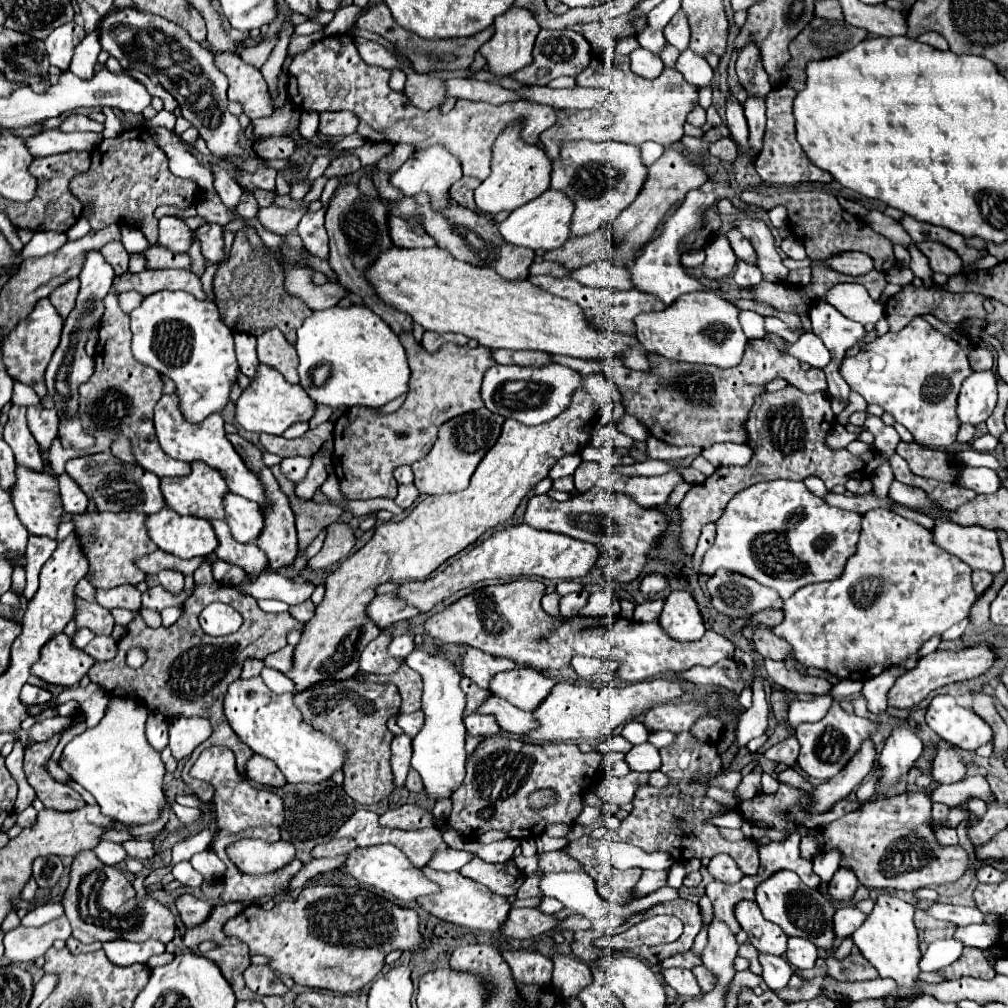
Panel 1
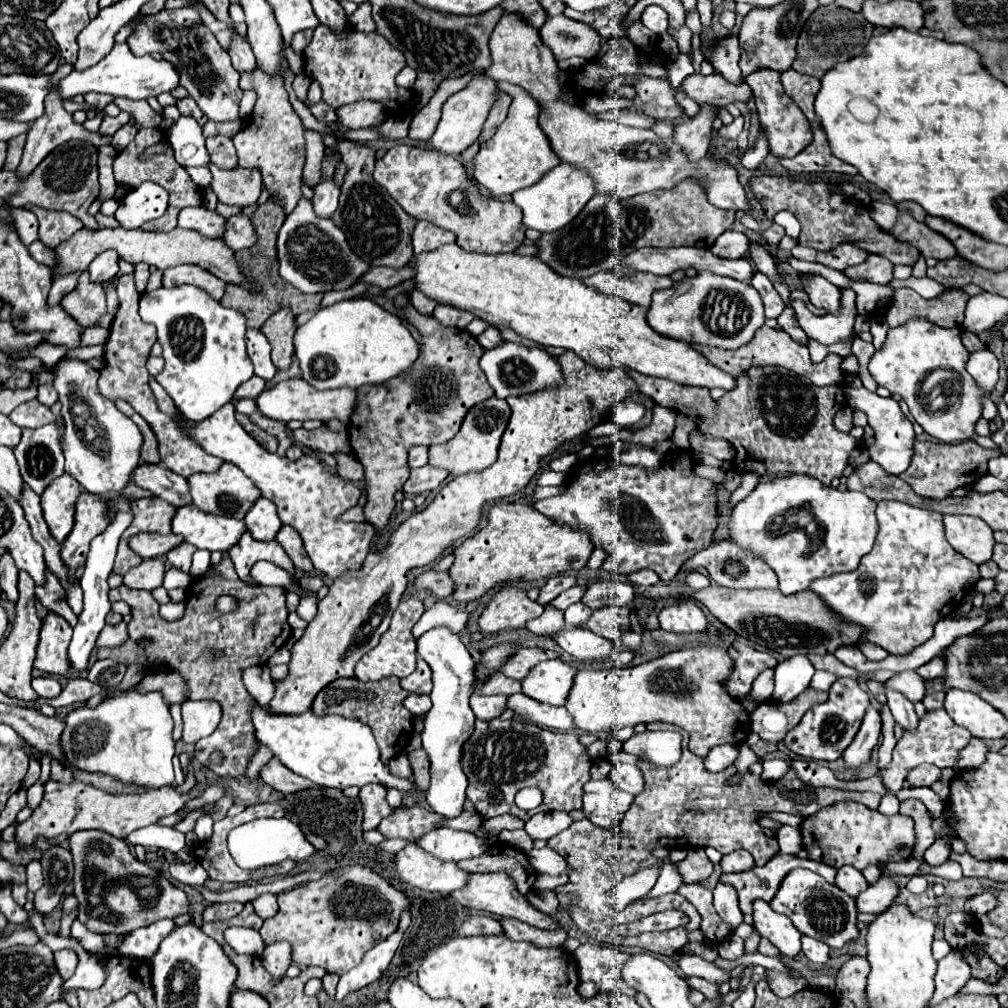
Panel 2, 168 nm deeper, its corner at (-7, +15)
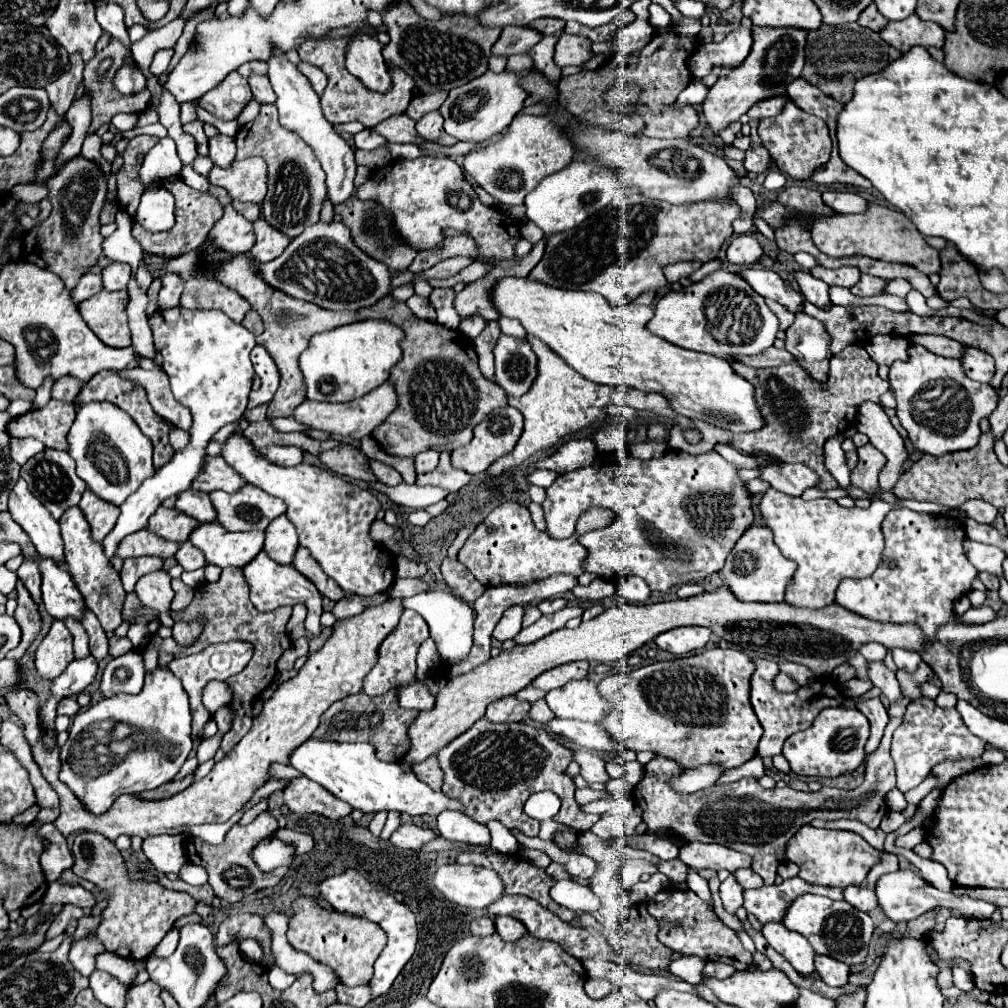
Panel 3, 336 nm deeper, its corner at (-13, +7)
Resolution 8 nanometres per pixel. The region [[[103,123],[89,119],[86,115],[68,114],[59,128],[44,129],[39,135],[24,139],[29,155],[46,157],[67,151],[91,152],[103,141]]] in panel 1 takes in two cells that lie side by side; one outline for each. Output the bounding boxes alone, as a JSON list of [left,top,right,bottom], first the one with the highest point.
[[59,114,104,134],[24,128,103,157]]

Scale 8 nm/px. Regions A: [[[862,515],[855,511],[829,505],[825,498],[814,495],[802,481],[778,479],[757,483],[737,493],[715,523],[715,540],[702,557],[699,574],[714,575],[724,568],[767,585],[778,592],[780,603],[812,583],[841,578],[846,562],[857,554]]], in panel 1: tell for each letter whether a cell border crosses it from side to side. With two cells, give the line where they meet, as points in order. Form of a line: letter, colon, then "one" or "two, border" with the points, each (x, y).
A: one

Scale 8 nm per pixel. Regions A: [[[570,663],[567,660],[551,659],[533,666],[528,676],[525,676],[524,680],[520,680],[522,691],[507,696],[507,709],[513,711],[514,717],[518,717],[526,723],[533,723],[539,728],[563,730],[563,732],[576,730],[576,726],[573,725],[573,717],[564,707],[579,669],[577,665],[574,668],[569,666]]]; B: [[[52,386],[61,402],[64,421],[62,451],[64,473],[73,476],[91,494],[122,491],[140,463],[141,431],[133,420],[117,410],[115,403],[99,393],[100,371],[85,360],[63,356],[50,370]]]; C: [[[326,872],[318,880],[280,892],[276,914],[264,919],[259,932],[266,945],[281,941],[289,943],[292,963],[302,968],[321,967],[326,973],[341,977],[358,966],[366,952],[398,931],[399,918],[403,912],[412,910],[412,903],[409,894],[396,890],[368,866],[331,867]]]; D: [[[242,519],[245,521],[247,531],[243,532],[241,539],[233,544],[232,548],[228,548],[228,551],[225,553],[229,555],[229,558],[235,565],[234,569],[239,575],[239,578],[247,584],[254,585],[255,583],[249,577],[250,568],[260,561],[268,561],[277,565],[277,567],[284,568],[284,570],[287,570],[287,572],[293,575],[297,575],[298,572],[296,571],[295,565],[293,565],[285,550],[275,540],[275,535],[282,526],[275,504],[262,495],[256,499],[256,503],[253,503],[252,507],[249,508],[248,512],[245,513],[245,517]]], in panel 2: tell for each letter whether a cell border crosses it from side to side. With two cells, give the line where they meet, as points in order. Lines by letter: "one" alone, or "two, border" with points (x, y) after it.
A: two, border (521, 691), (538, 701), (563, 706)
B: one
C: one
D: two, border (247, 530), (254, 539), (263, 541), (274, 539)

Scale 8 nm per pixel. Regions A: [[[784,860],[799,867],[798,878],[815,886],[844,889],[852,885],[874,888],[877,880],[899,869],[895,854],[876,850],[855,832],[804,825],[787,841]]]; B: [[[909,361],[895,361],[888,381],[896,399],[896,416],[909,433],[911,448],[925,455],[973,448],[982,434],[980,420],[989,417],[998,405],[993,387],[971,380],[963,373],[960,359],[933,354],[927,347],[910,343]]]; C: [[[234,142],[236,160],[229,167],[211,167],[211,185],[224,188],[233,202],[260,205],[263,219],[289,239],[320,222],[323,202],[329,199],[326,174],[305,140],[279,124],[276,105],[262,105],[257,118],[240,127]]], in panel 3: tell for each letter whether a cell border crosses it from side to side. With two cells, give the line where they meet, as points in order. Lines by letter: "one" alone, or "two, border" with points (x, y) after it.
A: two, border (883, 852), (866, 873), (865, 885)
B: one
C: two, border (236, 160), (258, 155), (264, 161), (266, 165), (267, 190), (260, 205)

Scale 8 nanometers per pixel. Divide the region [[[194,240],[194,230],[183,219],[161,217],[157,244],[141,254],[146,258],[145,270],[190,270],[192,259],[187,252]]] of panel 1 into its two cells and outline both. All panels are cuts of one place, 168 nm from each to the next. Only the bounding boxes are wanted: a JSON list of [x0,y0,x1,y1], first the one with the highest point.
[[157,216,195,253],[141,244,192,270]]

